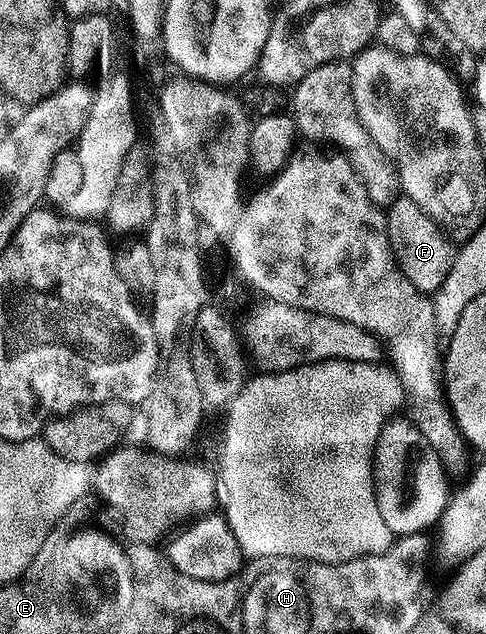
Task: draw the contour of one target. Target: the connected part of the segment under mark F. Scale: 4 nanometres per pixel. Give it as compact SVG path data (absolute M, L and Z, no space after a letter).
M399 197L395 202L389 204L387 208L387 226L389 228L389 240L393 246L393 255L401 267L401 271L415 285L415 289L426 293L436 293L443 285L447 273L453 264L455 254L454 244L450 236L442 228L437 226L437 222L415 201Z

